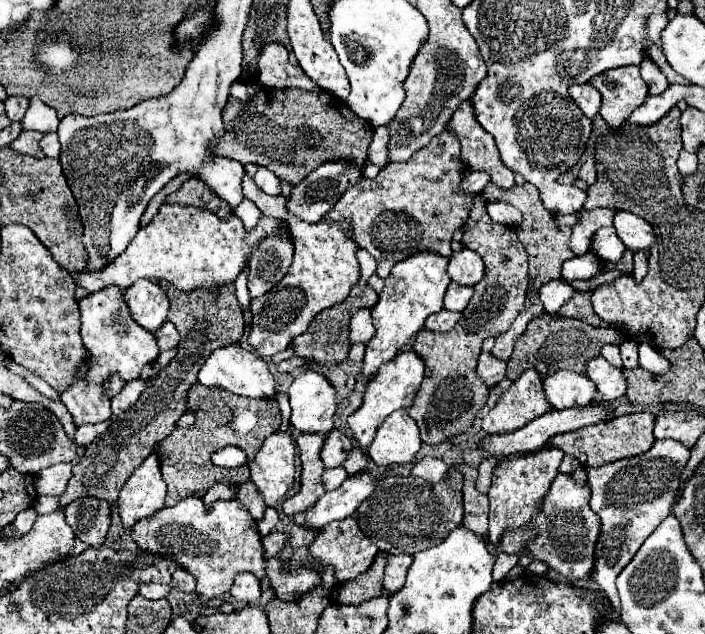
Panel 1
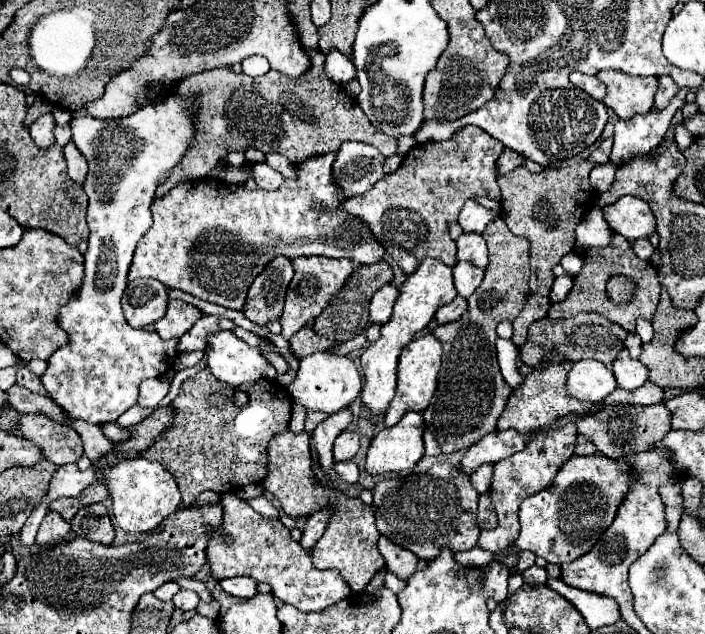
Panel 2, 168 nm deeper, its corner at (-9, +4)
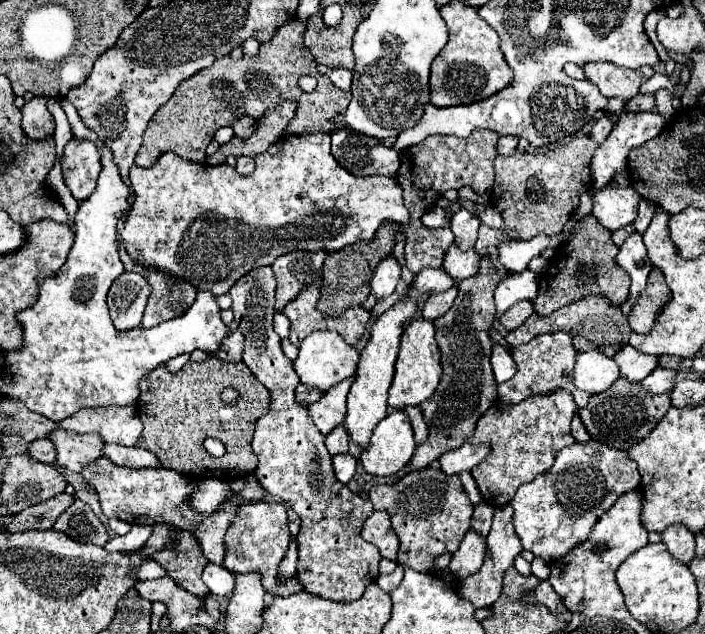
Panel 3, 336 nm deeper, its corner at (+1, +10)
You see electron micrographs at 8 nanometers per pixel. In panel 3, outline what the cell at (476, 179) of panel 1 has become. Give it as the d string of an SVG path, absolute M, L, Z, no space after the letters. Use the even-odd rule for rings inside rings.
M502 136L496 144L496 152L500 156L510 156L514 150L516 150L516 144L518 144L518 138L514 136Z

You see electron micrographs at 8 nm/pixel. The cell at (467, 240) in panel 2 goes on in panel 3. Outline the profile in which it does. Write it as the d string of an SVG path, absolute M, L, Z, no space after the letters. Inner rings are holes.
M460 210L452 216L452 234L454 234L454 244L460 250L470 250L476 244L476 236L478 236L478 228L480 228L480 220L474 218L468 210Z

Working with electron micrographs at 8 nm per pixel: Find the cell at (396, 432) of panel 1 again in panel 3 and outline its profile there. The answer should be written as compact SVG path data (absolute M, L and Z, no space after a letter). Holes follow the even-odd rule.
M394 410L376 424L360 462L368 474L392 476L412 460L414 450L416 442L410 418L404 410Z

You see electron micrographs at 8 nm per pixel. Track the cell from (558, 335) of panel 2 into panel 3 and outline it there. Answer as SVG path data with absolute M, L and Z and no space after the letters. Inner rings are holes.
M586 296L570 306L564 306L564 308L558 308L556 312L552 312L550 316L538 316L538 314L532 314L530 318L526 318L526 322L510 332L506 336L506 342L516 348L518 344L526 344L530 342L534 336L538 334L546 334L546 332L568 332L572 336L572 344L578 352L586 352L586 350L598 350L606 356L614 356L614 352L618 352L618 348L622 348L626 342L626 336L632 332L630 326L628 326L628 320L622 316L620 308L614 308L610 306L610 302L604 298L604 296Z

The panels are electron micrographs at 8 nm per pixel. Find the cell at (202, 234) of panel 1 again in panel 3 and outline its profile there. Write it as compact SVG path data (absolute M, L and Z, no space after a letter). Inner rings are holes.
M306 134L306 136L284 136L284 138L280 138L264 154L256 156L256 172L250 174L250 176L240 176L228 164L222 164L222 166L190 164L190 162L184 162L182 158L174 156L172 152L168 152L166 156L162 156L162 160L158 160L158 164L154 164L154 168L142 170L138 166L132 166L130 168L130 186L134 190L134 202L132 202L132 210L126 216L124 226L120 230L120 238L126 244L126 252L132 258L132 262L136 266L142 266L142 268L154 268L158 272L178 276L178 278L190 282L196 290L208 290L214 296L228 294L238 278L242 278L244 274L248 274L254 268L270 266L282 254L288 254L288 252L294 252L294 250L306 250L306 252L324 250L328 254L330 252L338 252L340 248L356 244L356 242L362 242L362 240L370 242L374 238L376 228L382 224L382 220L406 222L410 218L408 210L404 208L402 190L400 190L400 186L396 184L394 178L388 178L388 176L366 176L366 178L360 178L360 176L352 176L350 172L346 172L346 170L342 170L338 166L338 162L330 154L330 134Z

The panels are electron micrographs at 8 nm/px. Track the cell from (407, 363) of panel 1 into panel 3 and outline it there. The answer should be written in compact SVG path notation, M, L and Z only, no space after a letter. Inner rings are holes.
M426 318L412 320L402 334L400 354L396 360L396 374L390 386L390 394L388 394L388 406L394 410L402 410L406 406L422 404L436 390L440 376L442 376L440 350L434 340L434 324Z

